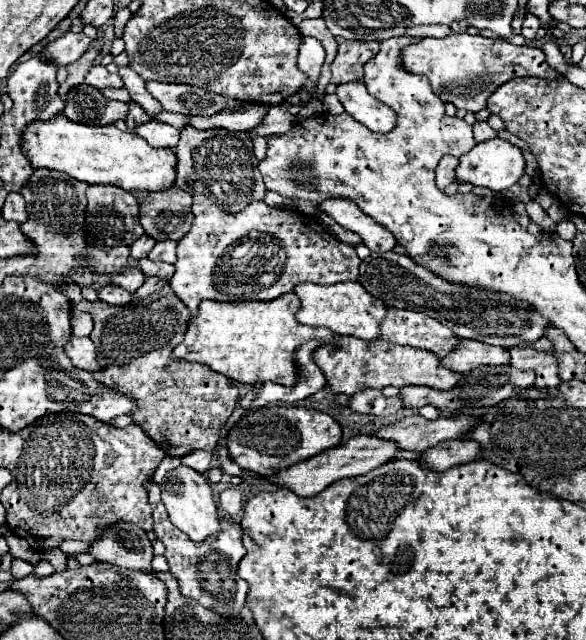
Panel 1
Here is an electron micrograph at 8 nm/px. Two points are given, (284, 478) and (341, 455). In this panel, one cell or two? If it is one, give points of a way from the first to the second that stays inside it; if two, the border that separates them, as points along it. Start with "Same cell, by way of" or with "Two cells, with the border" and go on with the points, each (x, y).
Same cell, by way of (316, 473)

